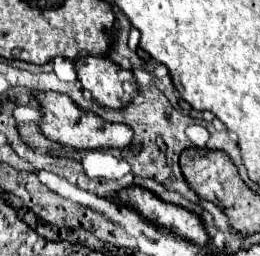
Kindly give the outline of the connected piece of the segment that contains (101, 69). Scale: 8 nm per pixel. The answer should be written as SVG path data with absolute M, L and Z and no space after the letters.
M80 56L74 60L74 64L82 88L88 90L100 106L118 110L136 98L138 84L134 74L120 70L120 66L110 58Z

